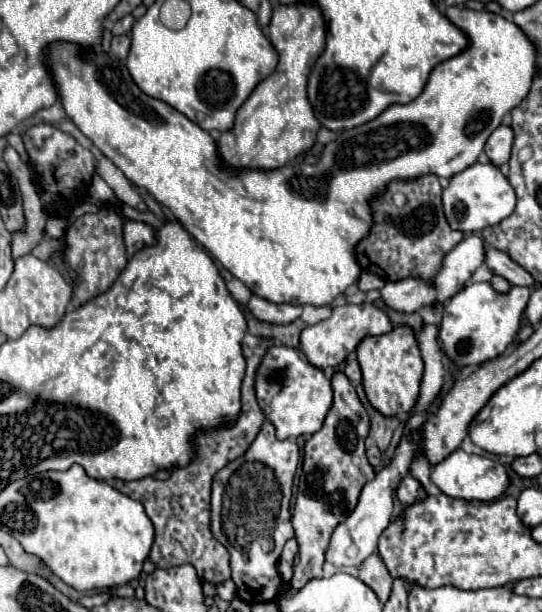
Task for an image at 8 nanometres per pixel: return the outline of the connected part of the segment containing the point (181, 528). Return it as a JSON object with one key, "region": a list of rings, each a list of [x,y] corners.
{"region":[[[261,340],[261,346],[251,350],[243,346],[243,356],[247,360],[247,372],[243,378],[243,388],[241,388],[241,416],[231,428],[219,428],[219,430],[203,430],[195,434],[193,446],[195,446],[195,458],[187,468],[173,470],[167,480],[157,480],[157,478],[141,478],[133,482],[125,480],[113,480],[113,488],[119,492],[139,500],[145,506],[147,516],[151,518],[155,526],[155,542],[149,554],[149,560],[155,562],[157,568],[167,568],[167,566],[179,566],[179,564],[193,564],[197,568],[197,576],[201,582],[211,582],[211,584],[221,584],[231,578],[229,570],[229,552],[227,548],[217,542],[209,530],[209,500],[211,500],[211,480],[213,476],[231,460],[235,460],[247,446],[255,440],[255,434],[259,432],[265,416],[255,400],[255,388],[253,388],[253,378],[255,370],[259,366],[259,358],[263,358],[263,350],[271,346],[273,342]]]}

